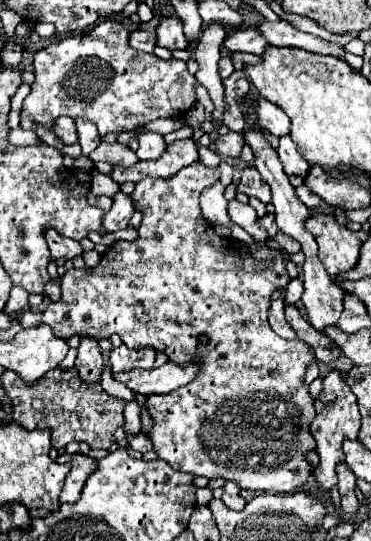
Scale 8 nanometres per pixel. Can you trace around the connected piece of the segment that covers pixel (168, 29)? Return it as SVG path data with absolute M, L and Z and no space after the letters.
M172 16L160 18L160 24L156 26L156 44L170 50L190 46L190 42L184 38L180 18L172 18Z

